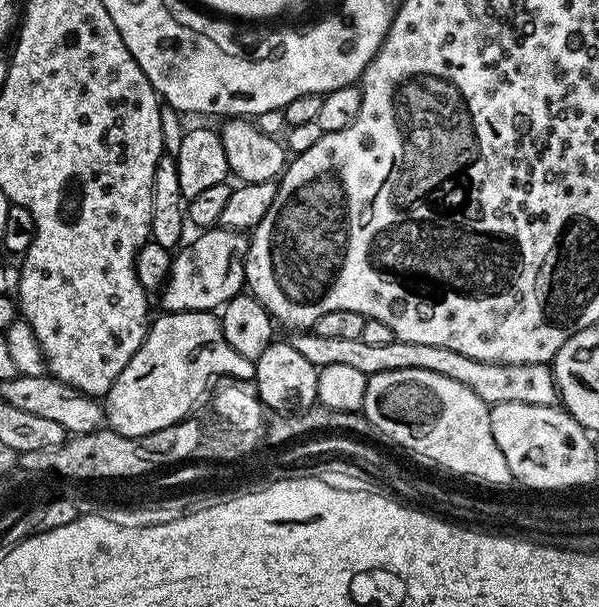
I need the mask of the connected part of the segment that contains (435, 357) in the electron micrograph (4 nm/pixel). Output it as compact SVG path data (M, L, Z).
M309 330L298 331L294 336L297 337L292 337L293 348L319 370L327 366L352 366L355 370L363 370L367 377L387 370L431 370L447 378L455 378L455 382L463 382L490 406L501 402L556 405L559 400L557 383L553 380L553 369L549 364L492 364L472 360L446 348L419 346L396 338L383 346L371 346L361 338L323 338Z

